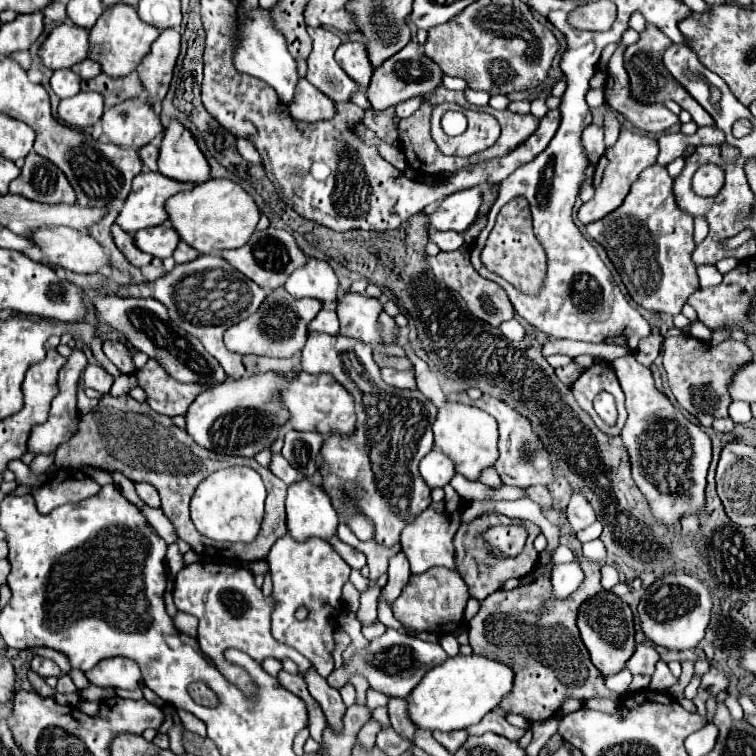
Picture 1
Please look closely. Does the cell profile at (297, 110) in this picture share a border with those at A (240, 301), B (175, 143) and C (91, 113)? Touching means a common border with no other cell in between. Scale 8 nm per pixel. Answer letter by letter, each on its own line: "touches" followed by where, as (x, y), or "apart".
A: apart
B: apart
C: apart

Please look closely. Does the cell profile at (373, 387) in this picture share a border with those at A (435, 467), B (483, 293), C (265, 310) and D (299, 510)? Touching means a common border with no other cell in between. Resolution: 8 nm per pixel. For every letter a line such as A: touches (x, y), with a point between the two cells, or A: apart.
A: touches (419, 470)
B: apart
C: touches (304, 343)
D: touches (330, 500)

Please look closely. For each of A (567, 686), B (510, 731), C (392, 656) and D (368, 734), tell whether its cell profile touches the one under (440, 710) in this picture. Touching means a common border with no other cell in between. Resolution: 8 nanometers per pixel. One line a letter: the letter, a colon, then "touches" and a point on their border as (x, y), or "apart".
A: touches (501, 663)
B: touches (481, 718)
C: touches (425, 674)
D: apart

